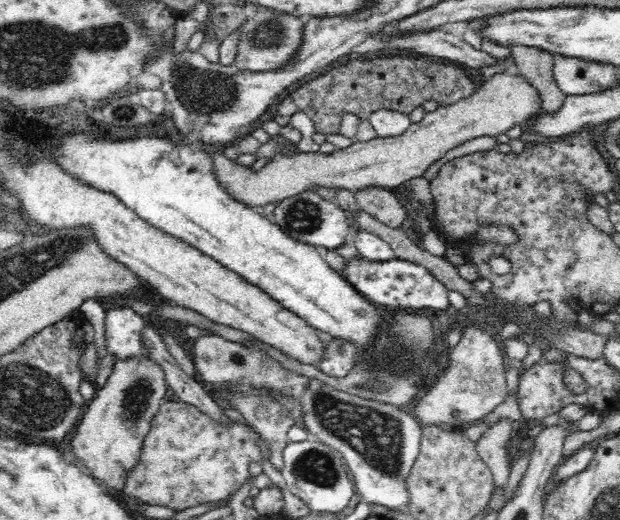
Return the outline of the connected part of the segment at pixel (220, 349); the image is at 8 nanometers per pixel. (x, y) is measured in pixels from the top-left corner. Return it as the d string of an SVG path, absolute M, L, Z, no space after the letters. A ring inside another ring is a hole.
M214 334L192 339L194 342L194 360L196 371L202 375L204 383L210 383L213 389L222 385L231 385L227 399L231 407L258 432L266 442L272 467L280 470L284 465L283 449L290 442L286 436L289 428L301 425L302 407L298 402L298 392L308 384L308 377L285 369L280 361L272 358L268 352L228 341ZM266 393L282 393L281 396L266 396Z

